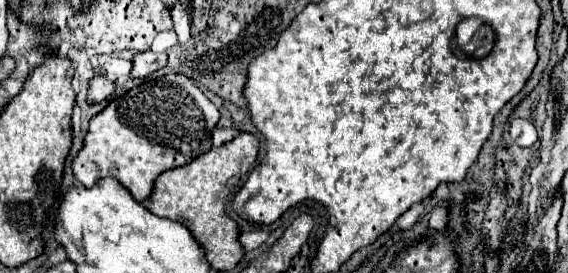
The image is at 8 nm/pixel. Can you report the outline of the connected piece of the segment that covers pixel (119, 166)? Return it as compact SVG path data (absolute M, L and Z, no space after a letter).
M168 74L162 80L144 82L136 88L128 90L126 94L110 100L110 104L90 120L88 132L84 136L84 146L72 160L72 172L74 172L76 180L80 184L84 184L86 188L94 186L100 178L114 176L126 190L130 190L130 194L140 204L148 202L152 188L154 188L154 180L162 172L166 172L170 168L184 166L184 164L192 162L196 156L200 156L212 148L210 134L212 134L218 118L220 118L218 108L200 92L200 88L194 86L194 82L190 82L190 78L186 78L182 74Z

